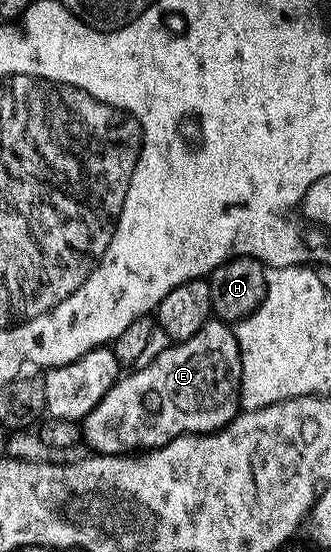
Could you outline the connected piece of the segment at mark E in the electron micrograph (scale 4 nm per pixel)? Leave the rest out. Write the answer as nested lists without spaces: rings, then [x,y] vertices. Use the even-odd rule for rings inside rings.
[[[210,319],[195,335],[191,335],[191,339],[170,344],[157,355],[156,359],[147,363],[147,367],[134,368],[126,373],[129,373],[126,377],[125,374],[118,376],[117,381],[107,391],[107,395],[103,395],[101,402],[83,418],[83,441],[86,446],[89,444],[93,448],[90,450],[94,454],[129,455],[134,451],[157,449],[161,445],[166,445],[171,439],[182,437],[184,433],[214,433],[216,429],[222,429],[228,421],[232,421],[241,409],[241,352],[236,332],[224,321]]]

